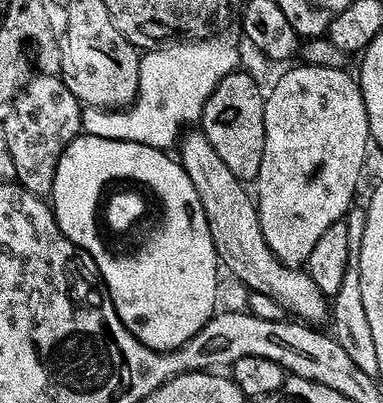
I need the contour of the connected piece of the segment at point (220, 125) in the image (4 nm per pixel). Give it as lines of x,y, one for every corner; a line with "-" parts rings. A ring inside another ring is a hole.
244,70
226,74
210,94
204,112
198,121
210,146
218,153
218,158
226,162
226,170
241,182
255,181
262,166
264,149
264,98
256,80
247,76

